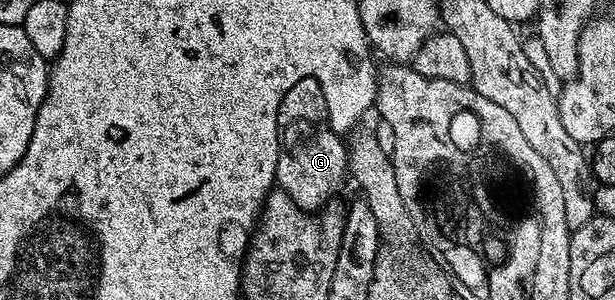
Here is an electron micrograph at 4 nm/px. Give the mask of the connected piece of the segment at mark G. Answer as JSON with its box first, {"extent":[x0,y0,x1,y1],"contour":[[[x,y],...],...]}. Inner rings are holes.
{"extent":[277,76,348,214],"contour":[[[315,76],[300,78],[300,82],[296,82],[288,94],[284,94],[284,102],[280,102],[278,111],[278,130],[281,151],[278,153],[277,187],[290,195],[303,212],[314,214],[325,209],[322,207],[337,194],[342,179],[347,179],[348,148],[343,137],[334,131],[331,101],[324,85]]]}

